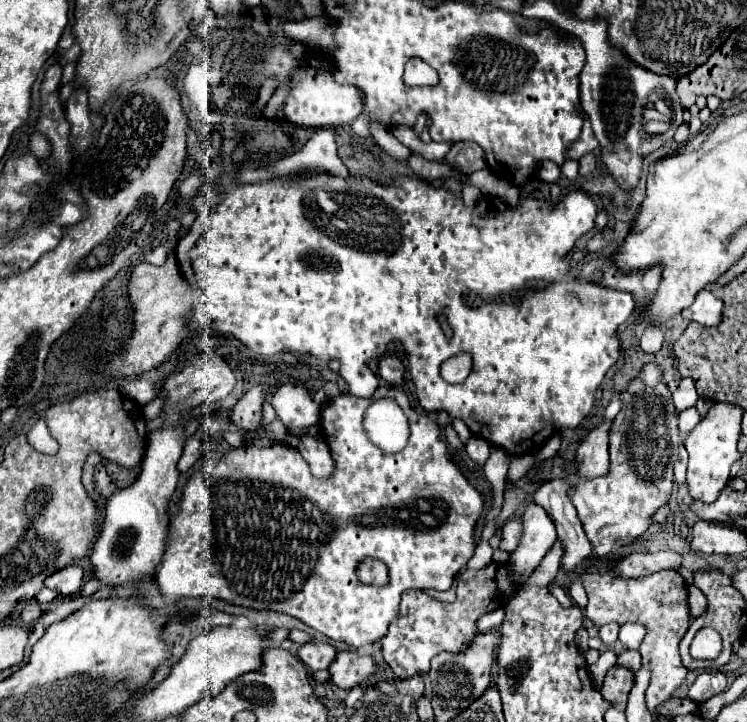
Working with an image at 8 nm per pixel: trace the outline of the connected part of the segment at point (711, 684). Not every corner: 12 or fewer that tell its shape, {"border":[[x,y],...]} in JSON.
{"border":[[704,672],[688,690],[696,704],[728,688],[722,672]]}

